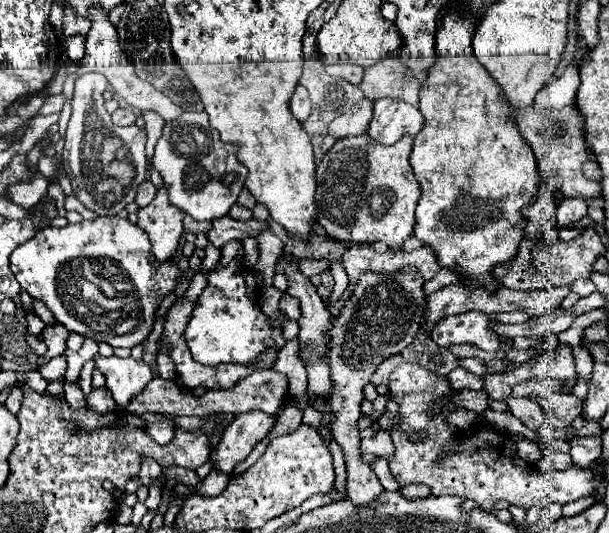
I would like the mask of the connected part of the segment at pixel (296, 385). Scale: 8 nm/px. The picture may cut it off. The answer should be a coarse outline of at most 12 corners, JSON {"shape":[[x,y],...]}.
{"shape":[[288,340],[275,371],[289,378],[289,394],[306,401],[307,372],[298,358],[300,340]]}

